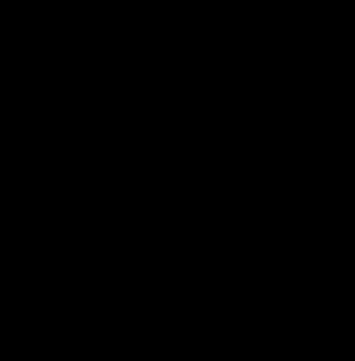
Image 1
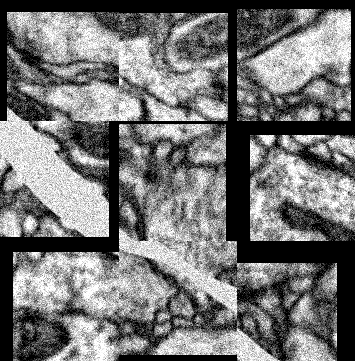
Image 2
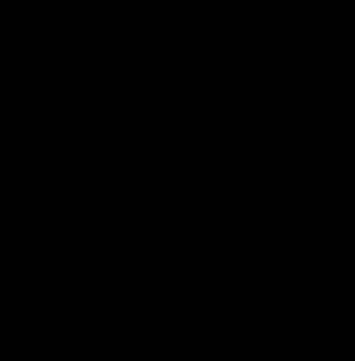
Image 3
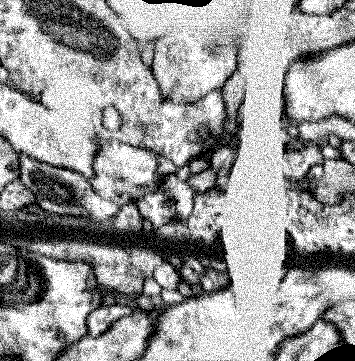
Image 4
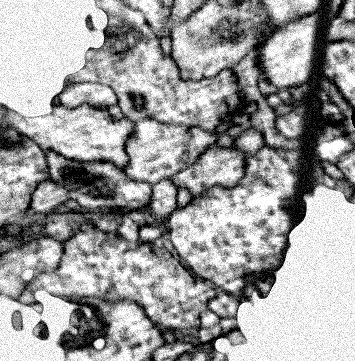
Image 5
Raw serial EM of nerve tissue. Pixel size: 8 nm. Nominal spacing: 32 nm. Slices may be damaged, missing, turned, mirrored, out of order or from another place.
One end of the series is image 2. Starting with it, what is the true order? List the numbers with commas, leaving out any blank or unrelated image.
2, 5, 4

